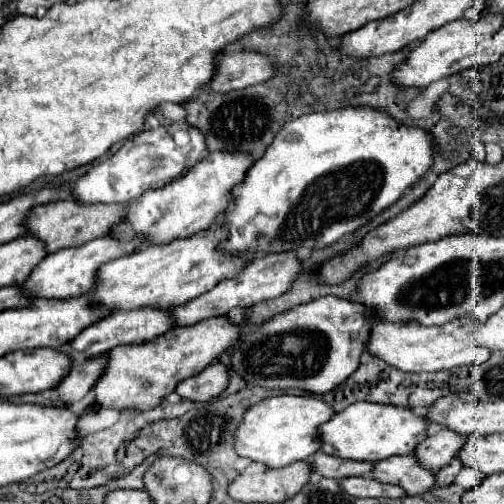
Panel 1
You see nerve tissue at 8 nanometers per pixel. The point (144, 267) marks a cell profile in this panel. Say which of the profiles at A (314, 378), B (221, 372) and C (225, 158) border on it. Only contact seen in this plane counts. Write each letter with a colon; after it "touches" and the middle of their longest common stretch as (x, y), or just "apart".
A: apart
B: apart
C: touches (182, 237)

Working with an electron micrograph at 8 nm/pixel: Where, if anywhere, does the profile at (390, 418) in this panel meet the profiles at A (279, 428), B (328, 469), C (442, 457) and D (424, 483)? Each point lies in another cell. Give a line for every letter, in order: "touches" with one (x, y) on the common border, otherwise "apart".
A: touches (320, 426)
B: touches (359, 461)
C: touches (419, 443)
D: touches (392, 455)

